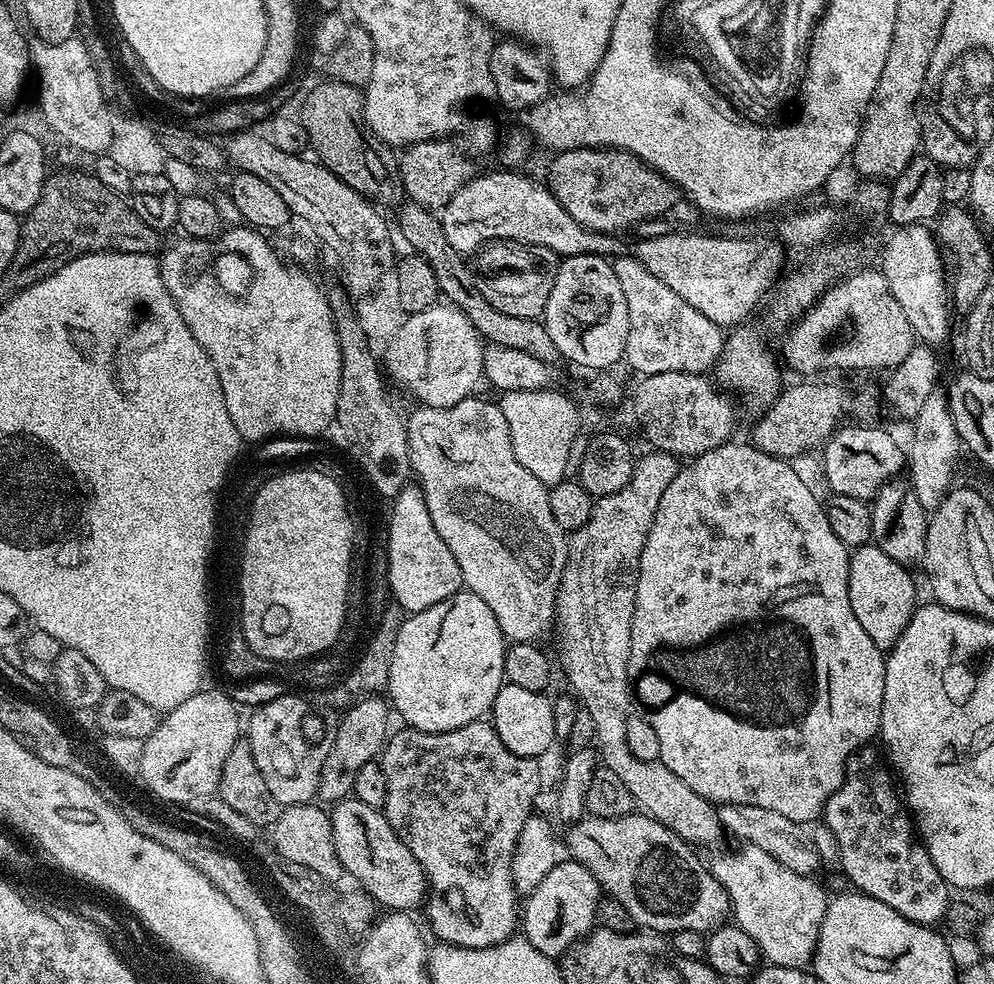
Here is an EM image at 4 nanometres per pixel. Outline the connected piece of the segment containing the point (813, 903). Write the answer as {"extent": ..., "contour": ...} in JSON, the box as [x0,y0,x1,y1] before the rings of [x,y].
{"extent":[710,844,830,968],"contour":[[[744,844],[737,852],[724,852],[721,856],[714,857],[710,860],[710,867],[714,878],[718,878],[718,882],[726,890],[731,919],[742,930],[746,930],[750,938],[754,938],[754,942],[760,947],[761,957],[770,964],[804,968],[816,952],[822,918],[830,899],[829,893],[824,893],[823,886],[816,878],[803,876],[782,866],[778,858],[766,854],[766,850],[758,850],[758,846],[753,844]]]}

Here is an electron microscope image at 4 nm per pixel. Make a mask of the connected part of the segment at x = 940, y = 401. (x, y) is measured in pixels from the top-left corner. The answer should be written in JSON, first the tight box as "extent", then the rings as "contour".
{"extent":[906,390,962,510],"contour":[[[935,390],[927,395],[922,410],[914,419],[914,425],[916,433],[912,436],[912,449],[909,447],[906,452],[906,472],[914,494],[918,494],[918,502],[922,502],[926,510],[935,510],[953,487],[952,471],[956,468],[956,454],[962,450],[954,414],[948,405],[947,391]]]}

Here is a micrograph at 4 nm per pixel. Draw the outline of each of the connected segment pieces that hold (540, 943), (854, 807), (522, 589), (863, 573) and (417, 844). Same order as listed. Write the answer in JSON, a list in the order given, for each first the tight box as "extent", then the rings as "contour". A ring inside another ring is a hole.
[{"extent":[522,859,602,958],"contour":[[[561,859],[523,901],[522,935],[542,954],[560,958],[575,940],[583,941],[592,931],[598,920],[601,899],[602,889],[594,874],[577,860]]]},{"extent":[823,746,950,925],"contour":[[[865,746],[848,759],[842,786],[828,799],[824,807],[823,823],[828,823],[828,828],[840,847],[840,864],[852,883],[849,885],[855,891],[878,898],[878,902],[886,902],[886,906],[898,910],[898,914],[915,924],[939,925],[950,903],[950,885],[944,881],[942,874],[938,874],[938,866],[934,866],[930,854],[918,839],[914,831],[914,821],[894,783],[893,773],[886,767],[881,753],[877,752],[872,746]]]},{"extent":[406,395,568,642],"contour":[[[479,395],[467,396],[462,402],[458,402],[449,408],[425,408],[416,406],[412,413],[407,413],[406,423],[408,425],[408,453],[412,459],[412,472],[420,481],[418,487],[424,496],[426,510],[430,510],[430,522],[434,522],[434,530],[442,534],[442,542],[450,546],[450,554],[454,554],[454,562],[458,562],[460,573],[464,579],[463,587],[467,591],[478,594],[486,606],[490,606],[490,611],[494,613],[494,618],[502,630],[502,634],[509,641],[527,640],[529,642],[543,641],[543,636],[553,631],[556,619],[556,595],[560,579],[566,566],[568,557],[568,536],[554,522],[554,513],[550,511],[550,498],[548,497],[549,485],[543,484],[526,470],[518,462],[514,454],[514,446],[511,445],[510,427],[507,425],[506,416],[501,410],[499,403],[488,400],[479,400]]]},{"extent":[848,542,918,650],"contour":[[[871,542],[857,547],[848,557],[848,593],[854,618],[858,618],[862,630],[870,634],[874,646],[878,646],[881,650],[891,650],[896,645],[898,638],[902,638],[902,630],[906,630],[910,618],[916,613],[918,607],[916,584],[908,572],[911,571],[905,565],[894,562],[894,558],[890,558],[879,546]]]},{"extent":[379,718,540,948],"contour":[[[481,718],[449,732],[423,732],[417,728],[401,727],[401,732],[393,731],[389,735],[379,757],[382,770],[386,770],[386,802],[383,806],[384,817],[394,826],[398,838],[406,842],[410,854],[420,863],[424,879],[430,885],[430,895],[427,897],[428,924],[437,937],[437,941],[446,944],[457,944],[463,948],[485,948],[500,944],[503,940],[511,940],[518,928],[518,893],[512,884],[510,862],[514,858],[514,846],[518,842],[518,834],[522,830],[522,822],[533,815],[536,795],[540,792],[540,768],[535,759],[530,756],[519,756],[510,750],[498,738],[496,728],[487,719]]]}]

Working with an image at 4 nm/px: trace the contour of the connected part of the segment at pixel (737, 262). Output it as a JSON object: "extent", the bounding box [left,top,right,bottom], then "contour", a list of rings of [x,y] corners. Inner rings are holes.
{"extent":[630,232,785,326],"contour":[[[668,232],[665,236],[652,236],[649,240],[640,240],[633,248],[630,248],[631,255],[635,256],[638,262],[642,262],[642,266],[646,266],[646,270],[650,270],[650,274],[654,274],[654,278],[662,278],[662,282],[666,282],[666,286],[670,286],[670,290],[674,290],[674,294],[678,294],[678,298],[682,298],[686,302],[690,302],[690,306],[694,306],[694,310],[698,310],[702,314],[706,314],[706,318],[710,318],[712,322],[721,326],[740,326],[745,323],[744,318],[755,308],[756,303],[763,298],[768,292],[768,287],[777,283],[778,277],[781,275],[780,267],[784,264],[785,245],[771,240],[739,240],[736,236],[699,236],[696,232]]]}

